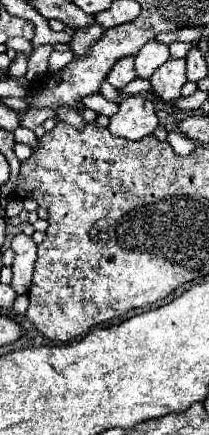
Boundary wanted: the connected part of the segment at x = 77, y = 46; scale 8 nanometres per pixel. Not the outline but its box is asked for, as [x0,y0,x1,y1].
[68,20,104,56]

